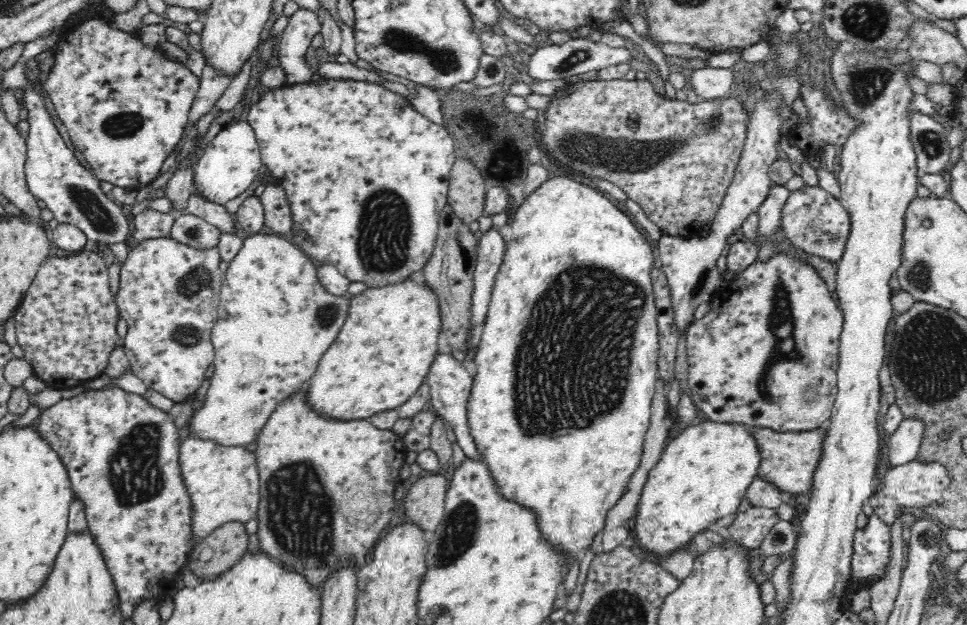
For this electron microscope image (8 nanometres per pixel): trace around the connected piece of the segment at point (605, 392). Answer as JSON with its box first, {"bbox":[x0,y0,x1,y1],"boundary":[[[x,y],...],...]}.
{"bbox":[468,172,659,562],"boundary":[[[555,172],[534,192],[526,196],[520,208],[514,212],[512,237],[506,242],[502,266],[495,278],[487,316],[484,320],[481,341],[475,352],[476,375],[473,377],[472,394],[468,400],[470,433],[482,451],[482,462],[486,463],[492,477],[496,479],[504,497],[514,499],[538,513],[538,523],[546,540],[564,547],[572,562],[578,552],[593,543],[597,532],[604,528],[606,513],[623,495],[627,480],[637,470],[647,430],[651,424],[651,402],[658,386],[659,332],[653,283],[654,250],[652,241],[646,240],[634,222],[614,206],[606,196],[590,188],[588,184],[576,182],[563,172]]]}

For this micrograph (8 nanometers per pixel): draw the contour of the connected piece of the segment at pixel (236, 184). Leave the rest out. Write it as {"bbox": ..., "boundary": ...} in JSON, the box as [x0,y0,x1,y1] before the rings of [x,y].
{"bbox":[194,121,262,206],"boundary":[[[244,121],[224,127],[206,146],[204,154],[194,163],[194,189],[210,201],[225,206],[242,192],[246,192],[259,176],[262,166],[258,139],[254,129]]]}

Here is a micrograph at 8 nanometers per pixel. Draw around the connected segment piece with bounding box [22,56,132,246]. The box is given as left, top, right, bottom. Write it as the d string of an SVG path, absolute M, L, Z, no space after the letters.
M32 56L26 62L26 76L28 84L24 90L24 106L28 111L30 130L27 137L27 182L30 192L36 200L43 200L47 208L54 213L54 218L59 223L71 224L81 230L90 242L98 244L124 244L128 242L132 228L130 218L122 212L118 204L114 204L102 190L100 180L90 172L68 148L64 138L60 135L52 120L52 113L46 95L42 92L42 86L37 84L37 62Z

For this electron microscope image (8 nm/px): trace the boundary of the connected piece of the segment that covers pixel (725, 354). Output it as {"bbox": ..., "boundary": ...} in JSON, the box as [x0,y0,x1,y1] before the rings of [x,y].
{"bbox":[686,250,844,431],"boundary":[[[774,250],[773,255],[770,258],[767,258],[765,261],[754,261],[750,266],[747,266],[743,271],[739,273],[736,278],[728,280],[726,282],[721,282],[718,290],[710,295],[708,300],[709,302],[709,311],[706,313],[704,318],[694,320],[688,328],[686,328],[686,352],[687,352],[687,362],[688,362],[688,388],[690,390],[689,395],[693,400],[693,403],[700,408],[701,414],[707,416],[710,421],[714,422],[739,422],[739,424],[746,424],[752,428],[768,428],[775,431],[811,431],[812,429],[819,428],[825,421],[830,420],[832,408],[834,407],[834,402],[838,394],[838,385],[837,385],[837,370],[839,366],[839,346],[840,346],[840,334],[842,334],[842,328],[844,324],[844,313],[841,311],[840,306],[836,303],[836,300],[832,298],[831,290],[827,286],[827,283],[820,276],[820,273],[816,271],[811,264],[804,262],[800,259],[798,255],[786,254],[786,252],[779,252]]]}

